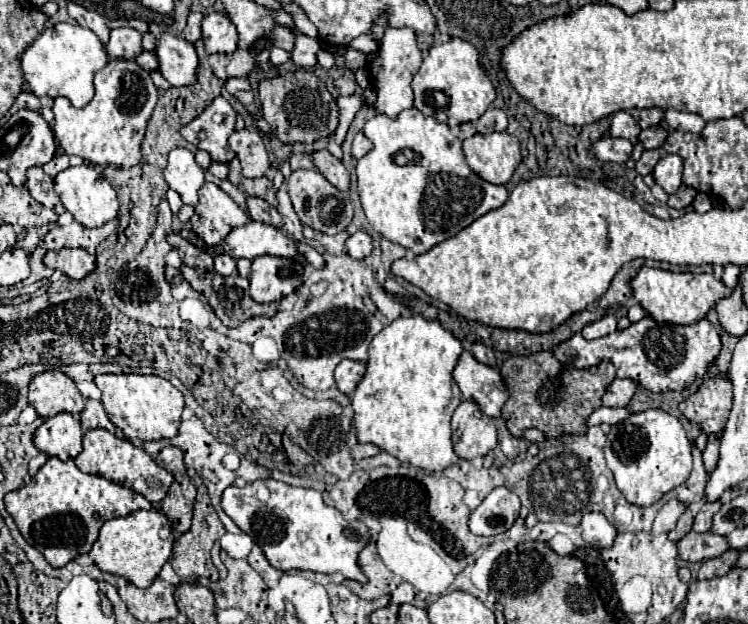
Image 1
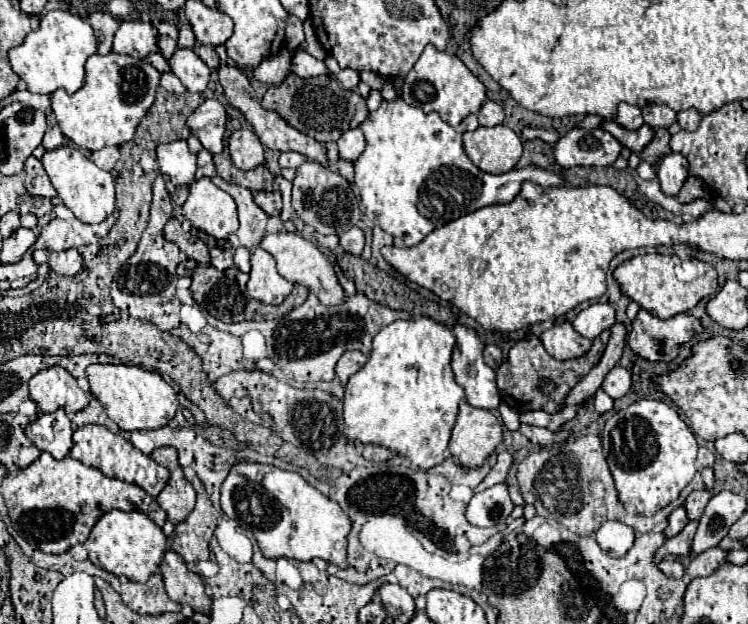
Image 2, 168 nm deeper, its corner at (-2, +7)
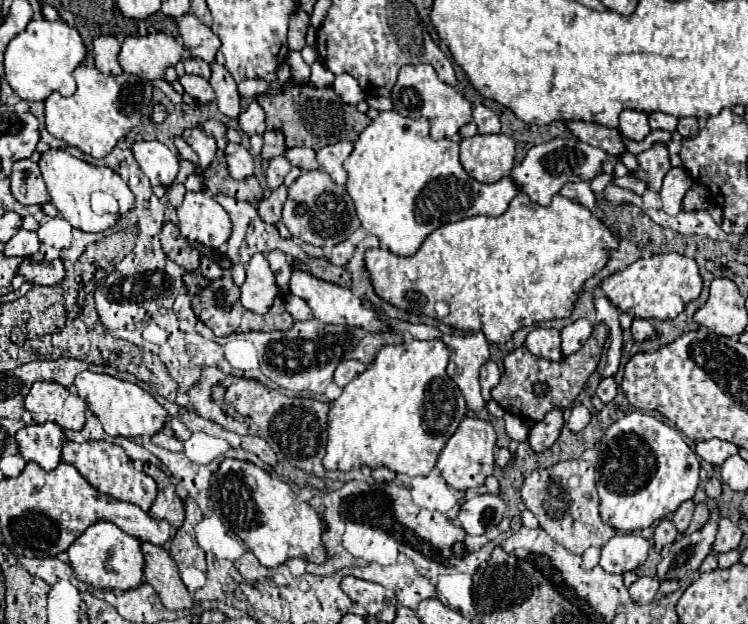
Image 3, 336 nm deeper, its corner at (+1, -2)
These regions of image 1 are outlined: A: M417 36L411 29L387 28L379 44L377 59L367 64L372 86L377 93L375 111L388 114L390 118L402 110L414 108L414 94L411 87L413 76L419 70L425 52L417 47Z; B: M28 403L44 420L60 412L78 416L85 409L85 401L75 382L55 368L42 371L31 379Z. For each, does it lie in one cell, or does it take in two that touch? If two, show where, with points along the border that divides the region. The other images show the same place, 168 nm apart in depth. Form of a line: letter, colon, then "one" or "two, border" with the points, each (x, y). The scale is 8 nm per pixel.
A: one
B: one

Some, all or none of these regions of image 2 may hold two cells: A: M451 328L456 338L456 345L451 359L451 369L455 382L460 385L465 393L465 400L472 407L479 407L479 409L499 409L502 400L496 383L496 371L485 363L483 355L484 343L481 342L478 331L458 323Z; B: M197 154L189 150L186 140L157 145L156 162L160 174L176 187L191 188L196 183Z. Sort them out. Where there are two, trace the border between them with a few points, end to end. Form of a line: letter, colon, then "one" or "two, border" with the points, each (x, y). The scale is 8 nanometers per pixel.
A: one
B: one

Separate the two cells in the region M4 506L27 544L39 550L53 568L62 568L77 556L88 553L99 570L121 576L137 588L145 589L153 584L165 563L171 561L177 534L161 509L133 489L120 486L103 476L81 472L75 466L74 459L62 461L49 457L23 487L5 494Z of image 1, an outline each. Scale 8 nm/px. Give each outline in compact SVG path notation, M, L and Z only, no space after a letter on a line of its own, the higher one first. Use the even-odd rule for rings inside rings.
M49 457L23 487L5 494L4 506L27 544L39 550L53 568L62 568L77 556L88 553L98 538L99 529L107 520L127 516L137 510L153 510L158 507L133 489L120 486L103 476L81 472L75 466L74 459L62 461L57 457Z
M161 509L137 510L127 516L107 520L99 529L98 538L88 555L99 570L121 576L137 588L145 589L153 584L165 563L171 561L176 537L171 521Z

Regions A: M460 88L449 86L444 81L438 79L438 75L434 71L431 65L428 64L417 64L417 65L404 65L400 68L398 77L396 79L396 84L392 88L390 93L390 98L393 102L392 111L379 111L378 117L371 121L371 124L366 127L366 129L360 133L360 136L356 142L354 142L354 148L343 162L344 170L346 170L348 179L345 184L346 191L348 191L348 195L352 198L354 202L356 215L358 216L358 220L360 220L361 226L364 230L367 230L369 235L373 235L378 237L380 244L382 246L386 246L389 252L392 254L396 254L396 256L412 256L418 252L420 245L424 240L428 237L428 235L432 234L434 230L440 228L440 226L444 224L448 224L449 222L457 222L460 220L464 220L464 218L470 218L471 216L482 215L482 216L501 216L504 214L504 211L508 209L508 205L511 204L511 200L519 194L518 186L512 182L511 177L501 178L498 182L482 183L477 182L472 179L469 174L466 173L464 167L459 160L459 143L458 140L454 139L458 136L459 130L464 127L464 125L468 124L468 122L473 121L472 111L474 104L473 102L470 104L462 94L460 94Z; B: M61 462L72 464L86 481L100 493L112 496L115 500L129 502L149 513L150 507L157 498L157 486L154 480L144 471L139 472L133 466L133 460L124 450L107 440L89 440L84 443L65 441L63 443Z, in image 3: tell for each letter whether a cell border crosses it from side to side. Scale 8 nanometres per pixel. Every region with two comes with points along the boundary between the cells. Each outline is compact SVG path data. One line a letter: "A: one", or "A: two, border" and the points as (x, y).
A: two, border (392, 109), (404, 116), (425, 118), (428, 123), (428, 134), (433, 139), (453, 139)
B: one

